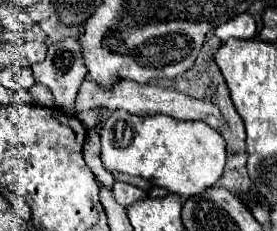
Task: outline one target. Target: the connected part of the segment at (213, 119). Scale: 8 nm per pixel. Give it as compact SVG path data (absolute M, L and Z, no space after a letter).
M83 80L79 94L77 94L77 104L75 104L75 112L83 112L89 108L107 108L107 110L117 110L123 108L131 114L139 114L139 116L155 116L155 114L165 114L171 118L183 118L183 120L201 120L213 128L225 128L225 120L221 118L219 110L205 100L195 100L189 98L177 90L171 88L161 88L161 86L153 86L153 84L137 84L133 80L119 80L115 86L111 88L101 88L101 84L97 84L95 80Z

